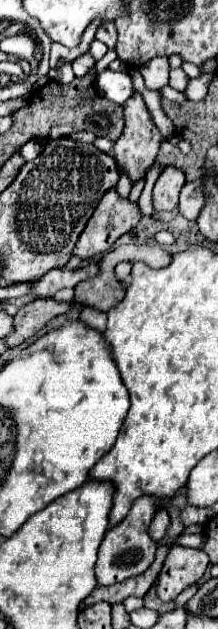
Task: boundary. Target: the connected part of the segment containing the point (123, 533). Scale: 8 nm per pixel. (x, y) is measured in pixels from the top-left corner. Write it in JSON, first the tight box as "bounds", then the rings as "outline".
{"bounds":[95,496,157,586],"outline":[[[141,496],[139,500],[133,502],[125,520],[105,534],[99,546],[99,558],[95,564],[95,578],[99,586],[109,586],[115,582],[123,582],[131,576],[139,576],[153,564],[157,542],[151,540],[151,536],[147,534],[147,528],[155,512],[157,512],[157,500],[151,496]]]}

